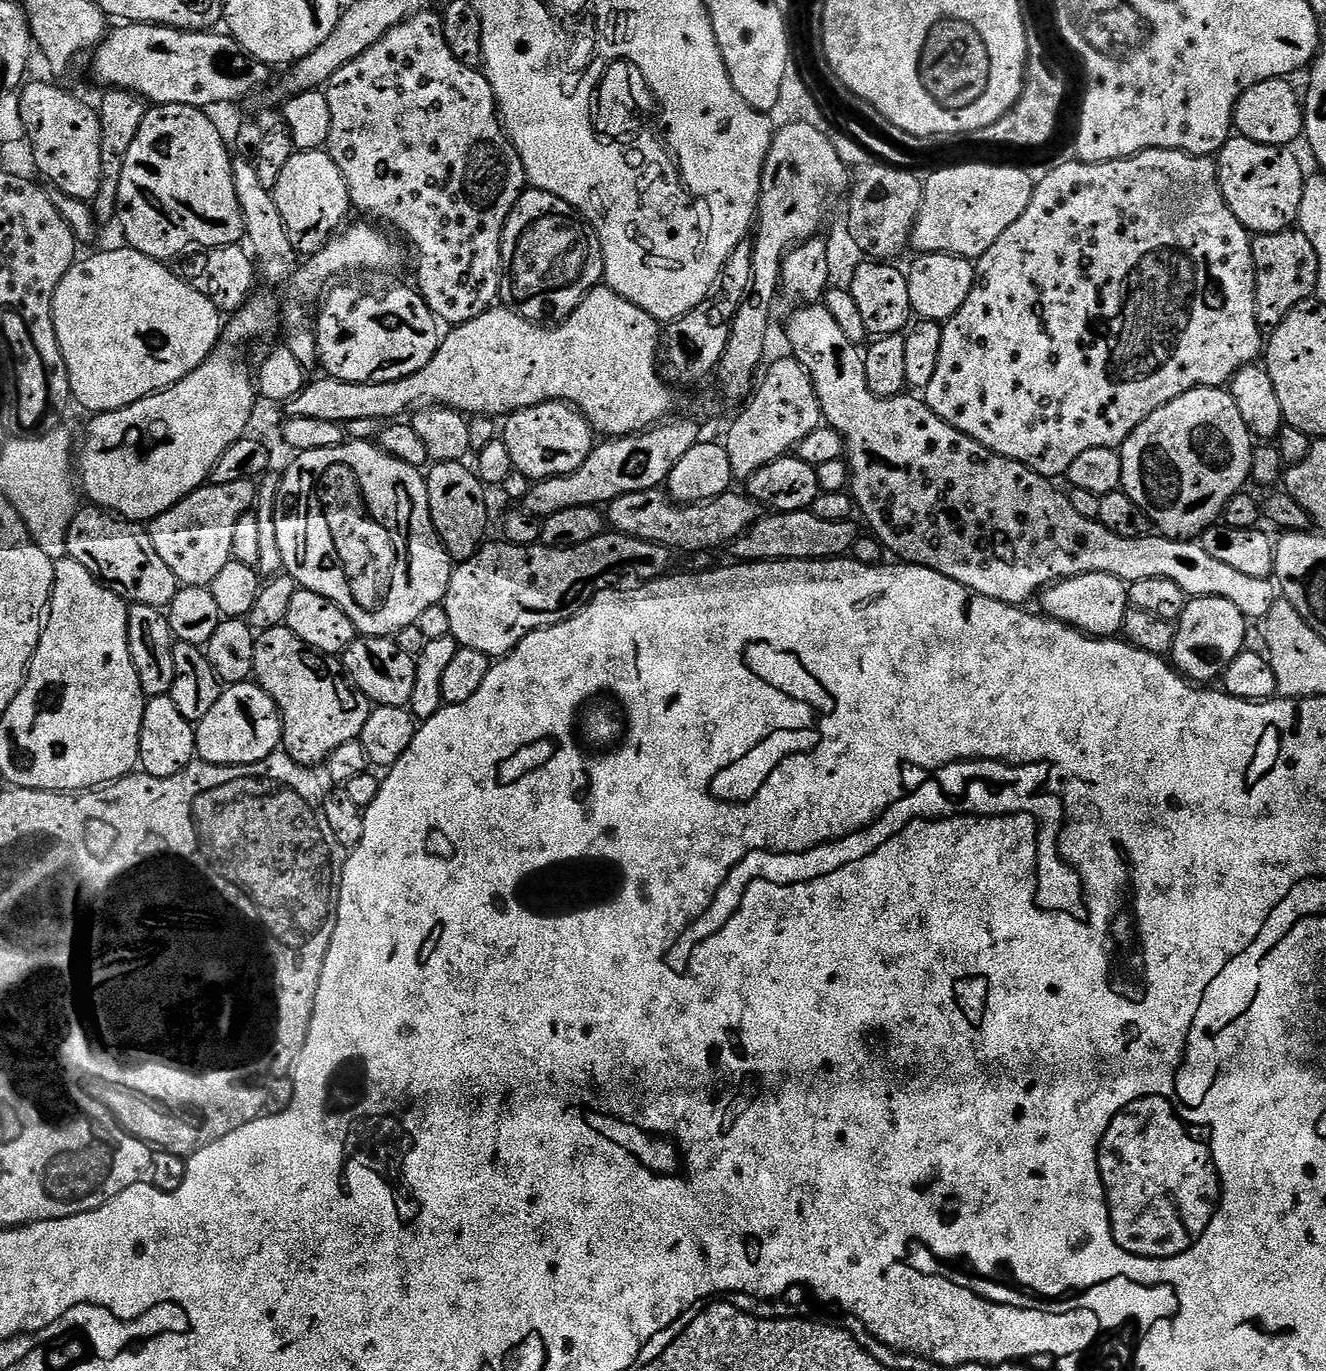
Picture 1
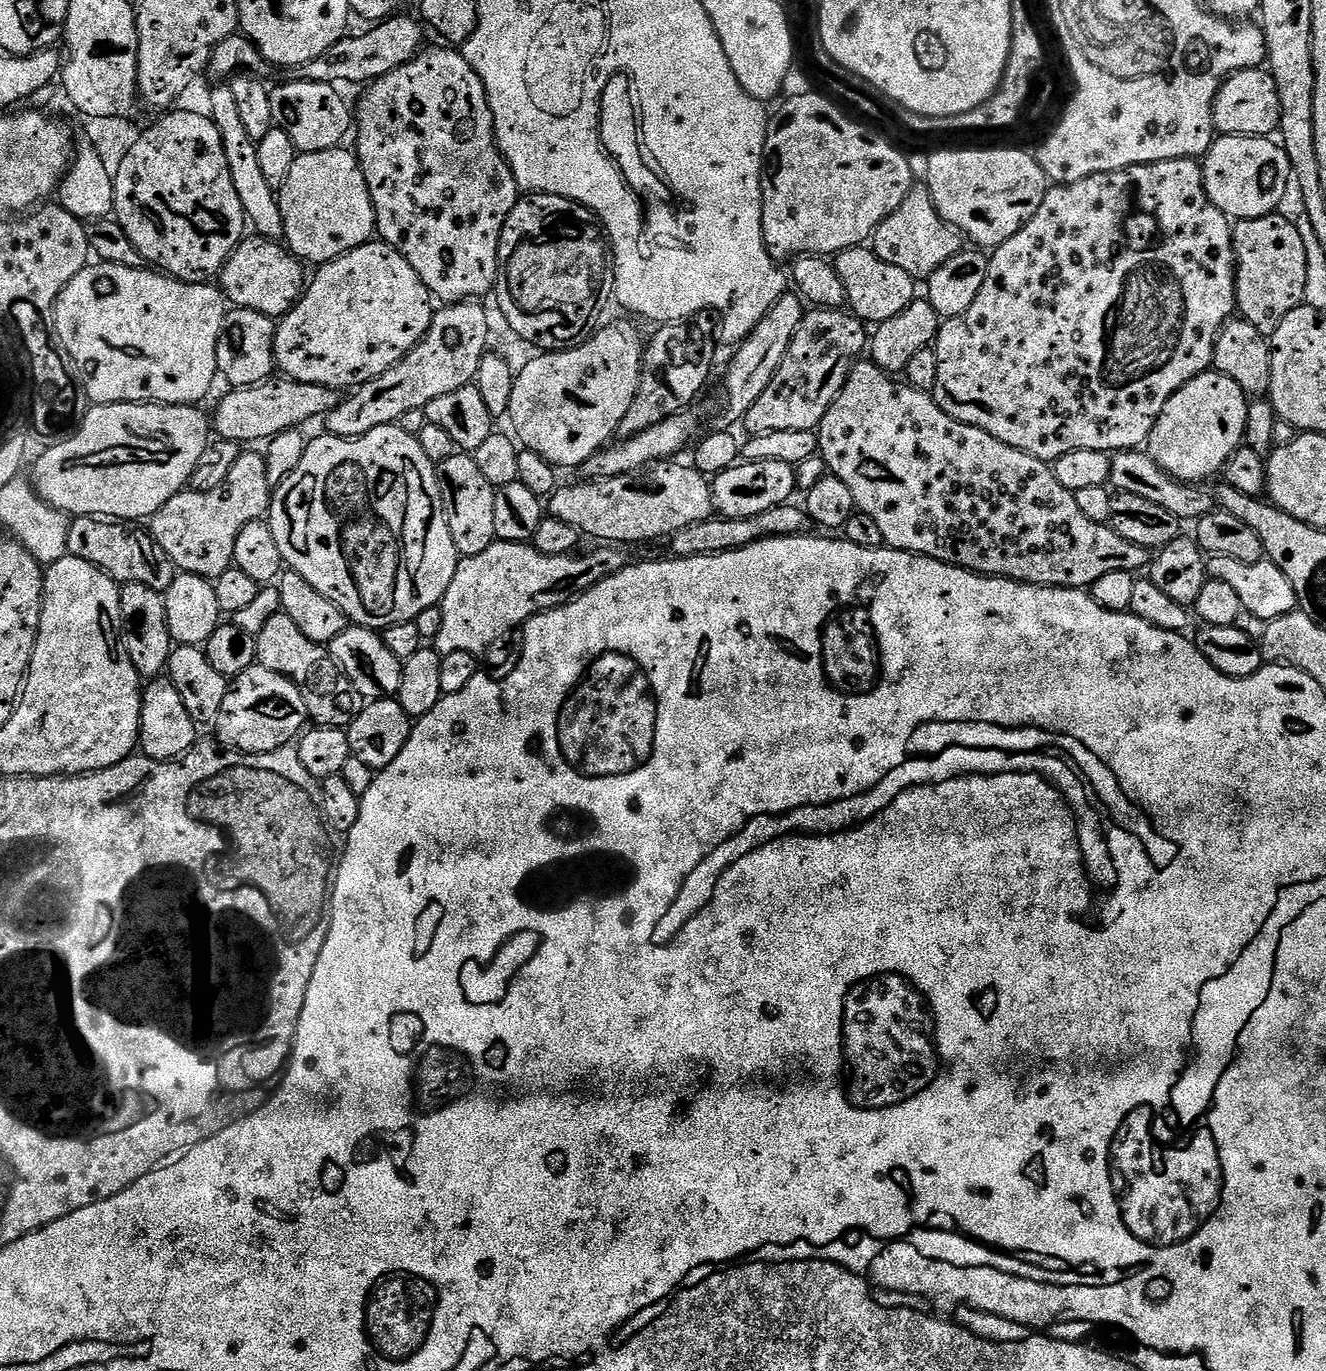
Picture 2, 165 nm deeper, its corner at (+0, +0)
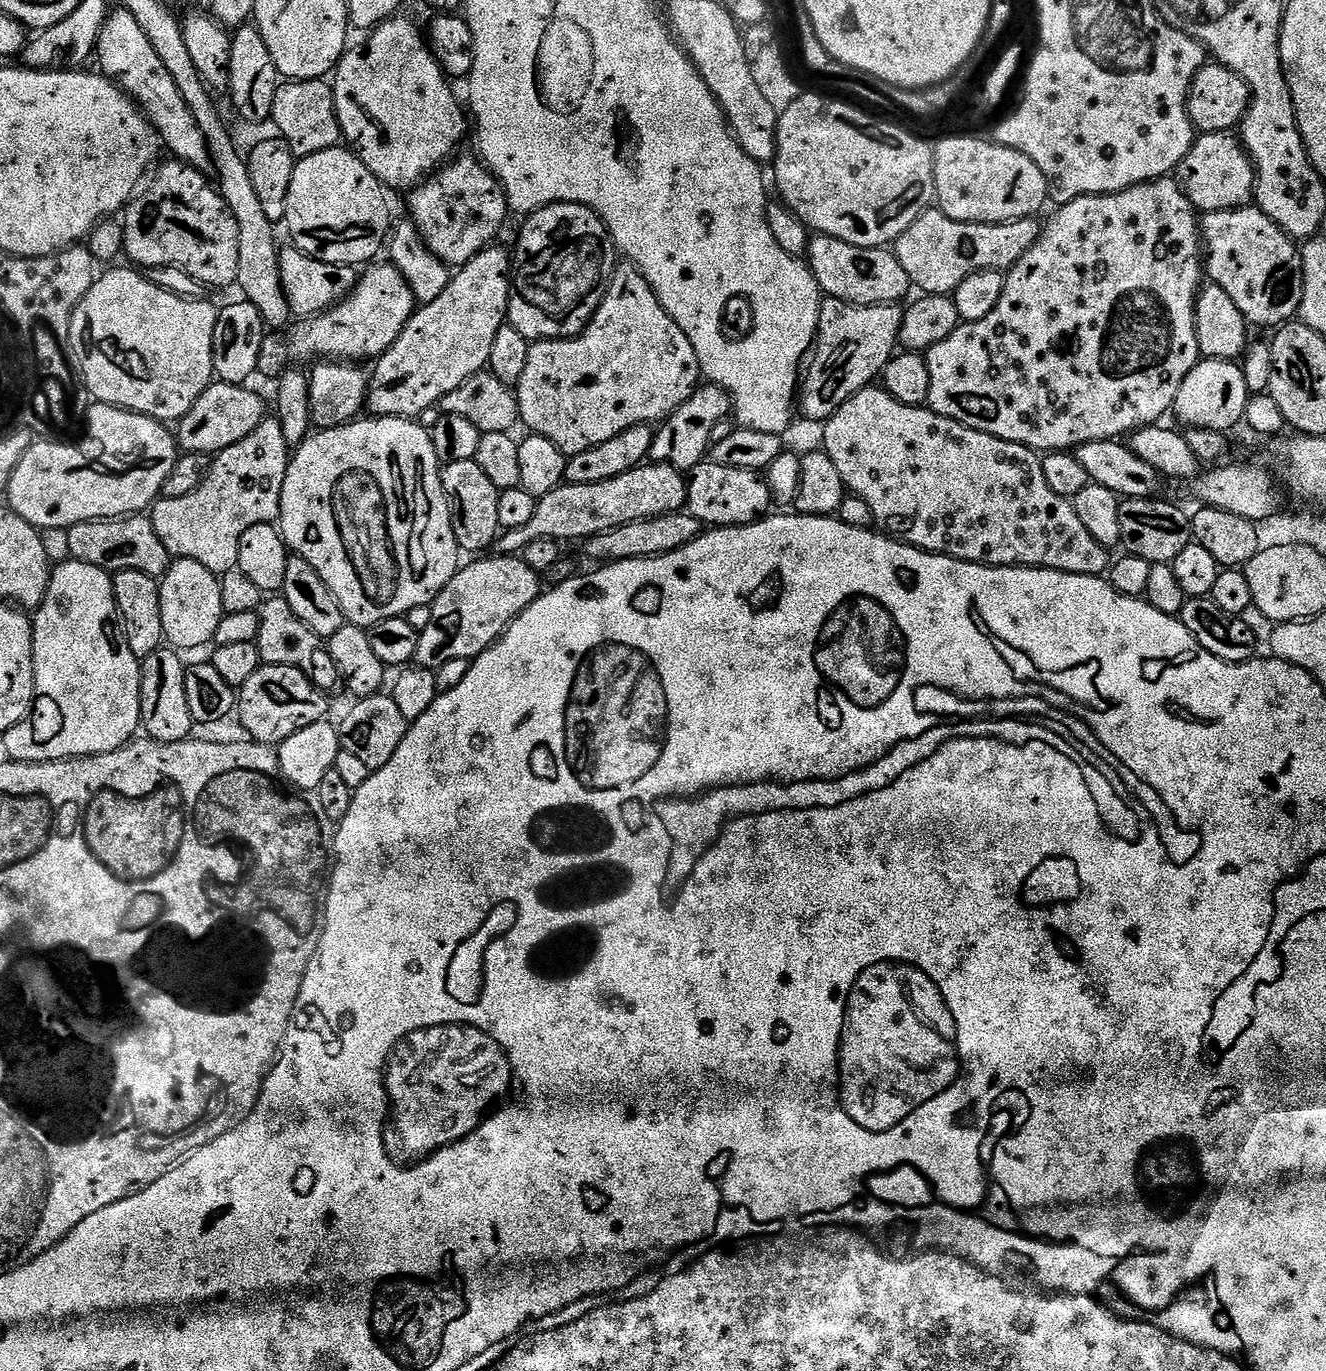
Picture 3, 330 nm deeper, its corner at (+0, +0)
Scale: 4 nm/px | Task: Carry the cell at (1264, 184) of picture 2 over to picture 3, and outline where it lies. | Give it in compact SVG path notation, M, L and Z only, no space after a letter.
M1206 132L1197 135L1192 149L1178 169L1178 183L1190 198L1197 213L1243 208L1253 199L1256 170L1252 157L1244 151L1239 135L1232 132Z

